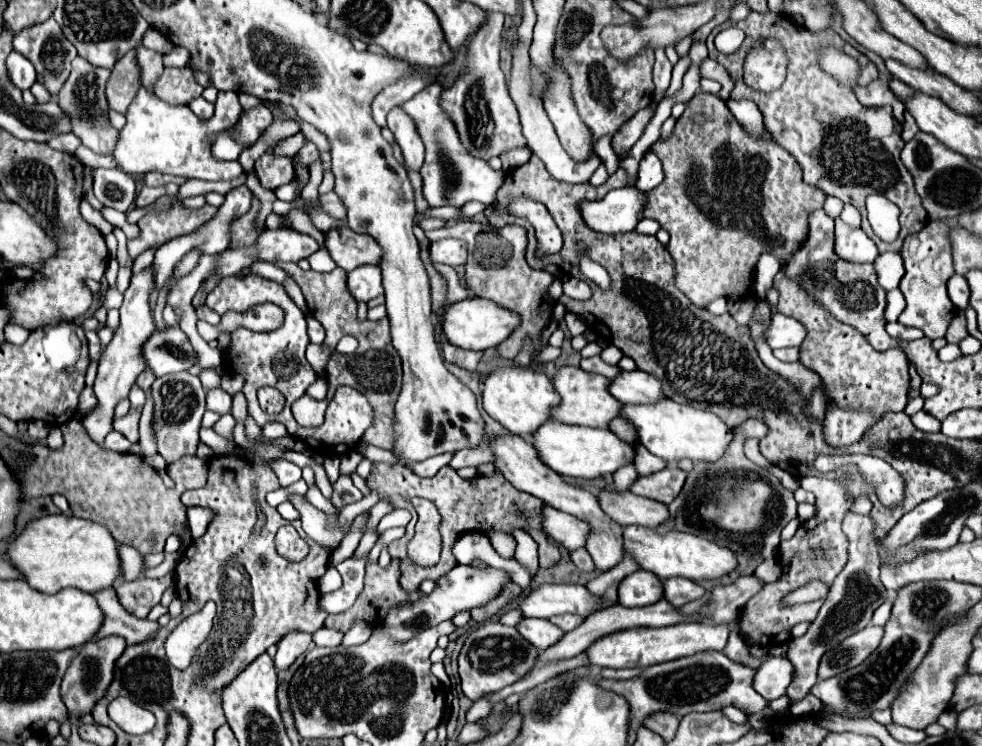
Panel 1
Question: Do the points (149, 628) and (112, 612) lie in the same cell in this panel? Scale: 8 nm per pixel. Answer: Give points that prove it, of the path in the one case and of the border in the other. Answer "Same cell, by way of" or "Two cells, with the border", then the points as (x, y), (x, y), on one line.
Same cell, by way of (131, 622)

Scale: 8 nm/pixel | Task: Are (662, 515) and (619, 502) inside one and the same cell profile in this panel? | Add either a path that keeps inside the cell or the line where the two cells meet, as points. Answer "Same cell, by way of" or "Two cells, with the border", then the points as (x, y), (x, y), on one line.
Same cell, by way of (640, 512)

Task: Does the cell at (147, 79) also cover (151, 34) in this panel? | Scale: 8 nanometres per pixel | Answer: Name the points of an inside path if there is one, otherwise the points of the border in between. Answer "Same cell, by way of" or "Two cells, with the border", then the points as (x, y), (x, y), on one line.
Two cells, with the border (141, 44), (144, 45), (144, 47), (147, 47), (148, 49), (159, 51), (161, 54), (164, 54), (165, 56)

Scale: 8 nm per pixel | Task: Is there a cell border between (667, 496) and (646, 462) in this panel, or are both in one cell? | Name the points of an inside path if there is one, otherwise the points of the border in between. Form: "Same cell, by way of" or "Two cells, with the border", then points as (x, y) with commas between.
Two cells, with the border (639, 476), (657, 473), (658, 471), (662, 471), (662, 469), (665, 469), (668, 465)

